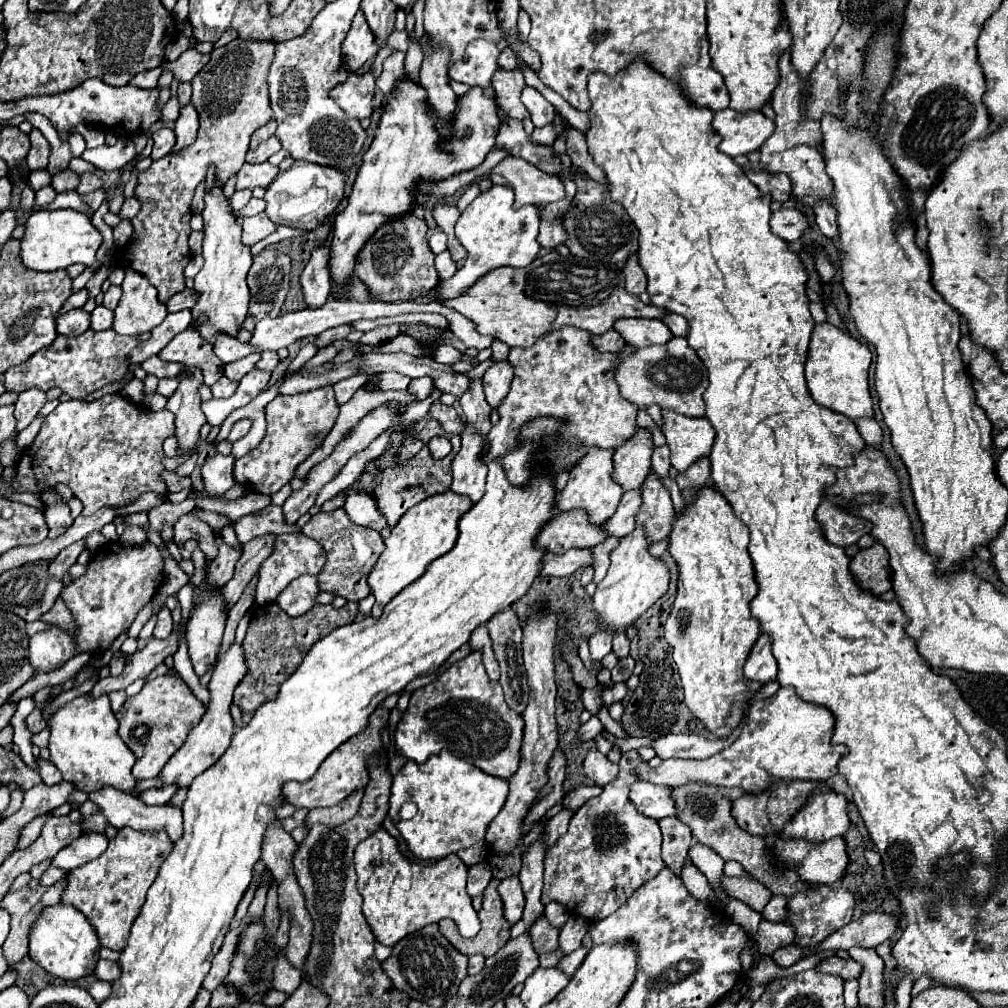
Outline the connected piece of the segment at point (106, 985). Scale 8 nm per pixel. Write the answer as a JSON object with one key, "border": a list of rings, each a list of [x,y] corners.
{"border":[[[97,980],[93,983],[88,990],[89,994],[95,999],[98,1005],[110,996],[111,991],[112,983],[101,980]]]}

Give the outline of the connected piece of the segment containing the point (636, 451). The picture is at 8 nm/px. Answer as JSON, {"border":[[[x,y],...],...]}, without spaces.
{"border":[[[639,427],[625,445],[615,449],[613,463],[615,473],[613,479],[629,489],[639,489],[645,477],[651,471],[651,455],[653,455],[653,435],[647,427]]]}

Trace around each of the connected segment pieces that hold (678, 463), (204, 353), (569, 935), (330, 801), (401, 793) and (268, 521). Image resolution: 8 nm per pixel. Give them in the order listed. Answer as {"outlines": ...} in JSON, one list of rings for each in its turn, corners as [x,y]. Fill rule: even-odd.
{"outlines":[[[[663,411],[663,435],[671,449],[671,465],[677,471],[687,471],[695,461],[709,457],[715,443],[715,429],[707,417],[687,419]]],[[[187,327],[183,333],[179,333],[161,353],[159,357],[163,361],[177,361],[187,367],[197,365],[205,373],[205,385],[213,385],[223,376],[221,373],[223,364],[214,354],[213,347],[207,339],[201,337],[201,333],[195,327]]],[[[577,915],[569,917],[569,921],[559,931],[559,949],[563,955],[569,955],[583,945],[581,941],[583,941],[589,925],[591,923],[587,923],[587,919],[579,919]]],[[[381,707],[379,711],[375,711],[375,715],[371,715],[371,723],[367,725],[367,731],[355,735],[355,739],[349,739],[347,743],[343,743],[341,747],[337,747],[317,769],[317,773],[305,781],[305,783],[285,783],[283,793],[285,799],[289,803],[293,803],[295,807],[333,807],[337,803],[341,803],[343,799],[347,799],[351,793],[365,789],[369,783],[369,769],[367,769],[367,759],[371,757],[379,757],[383,759],[385,751],[383,751],[383,729],[389,723],[389,715],[391,711]]],[[[441,751],[437,755],[431,755],[423,765],[415,761],[407,761],[405,767],[393,777],[391,796],[389,799],[388,815],[393,819],[395,827],[399,829],[401,837],[407,841],[409,851],[419,859],[441,859],[451,853],[457,853],[459,849],[473,847],[485,837],[487,825],[493,821],[493,817],[503,809],[505,799],[509,791],[509,781],[487,775],[473,767],[471,763],[465,763],[463,759],[453,757],[449,751]]],[[[269,505],[257,513],[243,515],[241,519],[235,521],[235,533],[241,543],[247,543],[253,537],[265,535],[265,533],[281,535],[281,533],[293,533],[293,531],[297,531],[295,525],[283,523],[283,511],[277,505]]]]}

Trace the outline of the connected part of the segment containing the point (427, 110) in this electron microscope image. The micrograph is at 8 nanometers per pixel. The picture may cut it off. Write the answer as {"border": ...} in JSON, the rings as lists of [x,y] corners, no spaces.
{"border":[[[409,77],[399,79],[381,115],[375,139],[363,155],[347,205],[333,221],[333,233],[329,239],[329,275],[335,289],[345,289],[349,285],[357,253],[379,227],[413,213],[413,207],[419,205],[419,181],[443,181],[483,163],[493,149],[501,127],[497,99],[487,97],[481,87],[471,87],[457,99],[457,109],[449,123],[445,123],[449,137],[441,135],[439,125],[439,117],[429,105],[427,91]]]}

